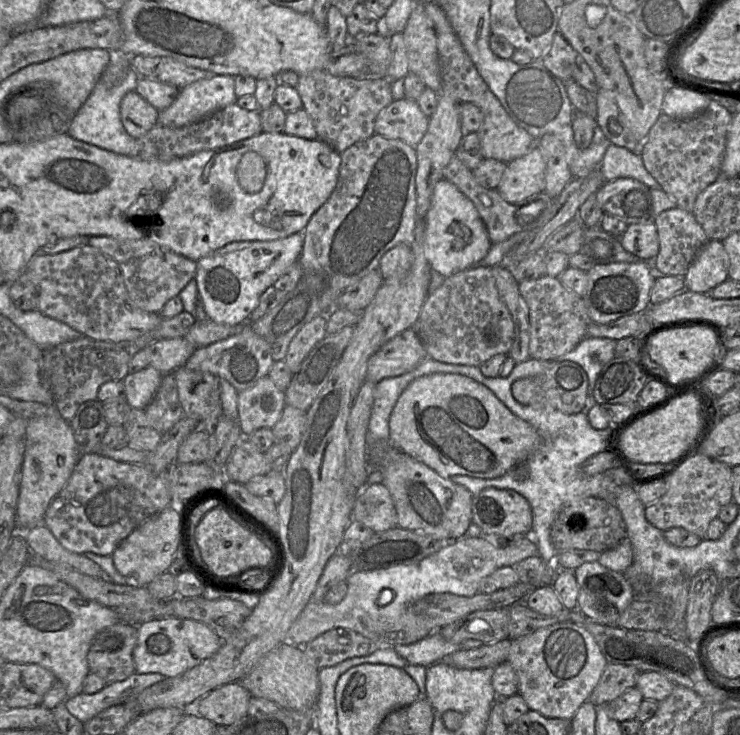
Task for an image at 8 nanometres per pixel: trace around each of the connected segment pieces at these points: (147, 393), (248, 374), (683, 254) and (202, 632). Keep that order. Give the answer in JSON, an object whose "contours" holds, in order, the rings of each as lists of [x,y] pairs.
{"contours":[[[[152,366],[128,373],[122,382],[125,387],[125,399],[130,407],[145,409],[154,398],[163,375]]],[[[250,323],[240,324],[241,330],[223,340],[196,348],[185,363],[185,367],[194,371],[210,372],[229,381],[238,392],[252,387],[260,378],[267,376],[273,358],[268,342],[256,334]]],[[[675,207],[661,212],[655,219],[659,252],[653,260],[656,275],[685,276],[688,267],[702,246],[709,240],[694,214]]],[[[168,617],[138,625],[138,639],[133,651],[136,673],[159,673],[176,677],[213,656],[222,639],[208,625],[192,619]]]]}

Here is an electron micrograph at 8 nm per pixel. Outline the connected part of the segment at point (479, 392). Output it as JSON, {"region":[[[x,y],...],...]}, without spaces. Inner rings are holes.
{"region":[[[434,373],[418,377],[405,388],[398,398],[389,418],[389,439],[393,447],[422,462],[443,478],[450,478],[455,475],[465,475],[481,479],[499,478],[524,462],[538,444],[538,434],[533,426],[513,414],[485,385],[467,376],[449,373]]]}

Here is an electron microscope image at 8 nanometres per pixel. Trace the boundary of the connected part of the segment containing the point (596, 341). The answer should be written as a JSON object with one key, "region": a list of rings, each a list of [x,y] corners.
{"region":[[[585,337],[572,351],[555,360],[569,360],[580,365],[588,376],[588,396],[582,413],[586,414],[594,407],[594,386],[602,368],[615,357],[616,341],[610,338]]]}

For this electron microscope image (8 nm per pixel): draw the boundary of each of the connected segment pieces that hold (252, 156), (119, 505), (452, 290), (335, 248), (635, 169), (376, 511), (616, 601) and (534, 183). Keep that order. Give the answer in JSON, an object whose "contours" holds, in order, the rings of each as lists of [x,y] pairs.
{"contours":[[[[253,151],[243,154],[237,166],[237,178],[245,192],[259,192],[264,186],[266,175],[267,164],[260,154]]],[[[84,453],[61,492],[51,501],[43,524],[68,551],[111,556],[140,524],[173,506],[167,471],[153,474],[145,465]]],[[[473,266],[446,277],[439,288],[428,294],[412,328],[430,358],[467,366],[479,367],[494,355],[508,355],[514,340],[514,322],[511,313],[499,296],[492,267],[489,266]]],[[[373,134],[367,139],[358,141],[340,153],[341,164],[337,184],[328,200],[312,215],[303,231],[303,249],[298,263],[303,271],[322,274],[326,278],[326,288],[321,294],[321,307],[324,311],[332,311],[337,307],[338,298],[348,287],[357,283],[361,278],[373,270],[379,268],[382,256],[391,248],[405,244],[411,246],[414,241],[414,229],[416,223],[417,192],[416,192],[416,173],[417,173],[417,154],[413,146],[408,145],[399,139],[388,139],[379,134]]],[[[610,144],[599,165],[604,181],[618,178],[633,178],[649,188],[662,189],[656,179],[647,171],[640,153],[625,147]]],[[[381,483],[366,484],[357,494],[352,520],[364,524],[375,533],[397,527],[397,512],[388,489]]],[[[598,561],[586,562],[574,570],[579,587],[577,609],[587,618],[606,626],[616,626],[622,612],[636,597],[623,573],[612,571]]],[[[535,145],[526,155],[507,163],[497,187],[502,198],[517,204],[545,190],[546,162]]]]}

